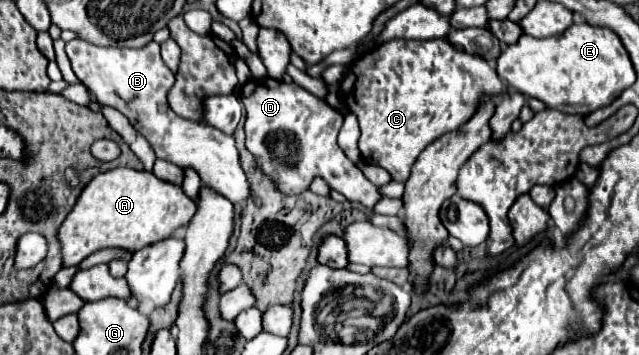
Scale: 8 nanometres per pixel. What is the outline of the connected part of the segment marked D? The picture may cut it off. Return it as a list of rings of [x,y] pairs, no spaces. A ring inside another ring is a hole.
[[[248,79],[240,89],[240,101],[246,109],[246,147],[256,157],[258,167],[284,193],[302,193],[314,177],[322,177],[328,187],[340,191],[348,201],[372,209],[380,199],[380,189],[342,153],[336,143],[344,115],[326,105],[316,95],[296,83],[278,79]]]

